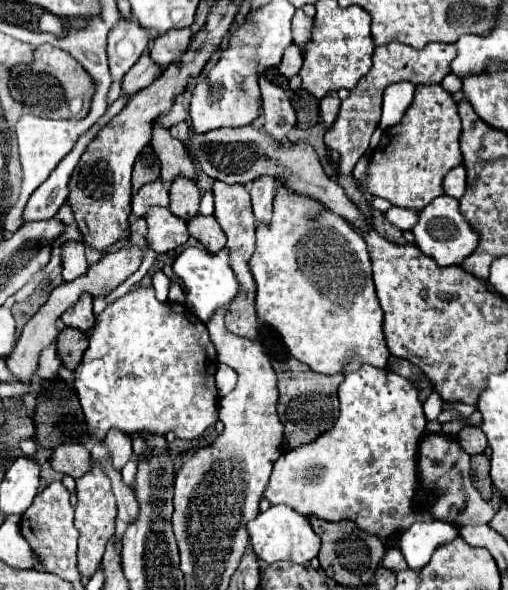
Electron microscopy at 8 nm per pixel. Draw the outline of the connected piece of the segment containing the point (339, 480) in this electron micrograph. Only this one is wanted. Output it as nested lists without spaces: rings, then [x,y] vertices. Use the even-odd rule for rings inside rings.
[[[362,365],[358,371],[354,373],[348,373],[344,377],[344,381],[340,383],[340,389],[338,389],[338,399],[340,399],[340,417],[336,421],[336,425],[326,431],[324,435],[320,435],[314,443],[310,445],[304,445],[300,449],[294,449],[294,451],[288,451],[284,453],[276,463],[274,463],[274,471],[270,475],[270,481],[266,485],[266,491],[264,491],[264,497],[276,505],[276,503],[282,503],[282,505],[288,505],[292,507],[294,511],[298,511],[300,515],[318,515],[320,519],[326,519],[326,521],[342,521],[342,519],[352,519],[354,523],[358,523],[360,529],[368,531],[368,533],[374,533],[374,535],[380,535],[380,537],[388,537],[392,535],[394,531],[398,529],[408,529],[414,521],[432,521],[432,517],[424,511],[414,511],[414,491],[418,489],[418,469],[416,469],[416,455],[418,455],[418,443],[426,431],[426,417],[424,417],[424,411],[422,411],[422,403],[420,403],[420,397],[418,397],[418,389],[404,377],[396,375],[392,369],[384,367],[384,369],[378,369],[378,367],[370,367],[370,365]]]

